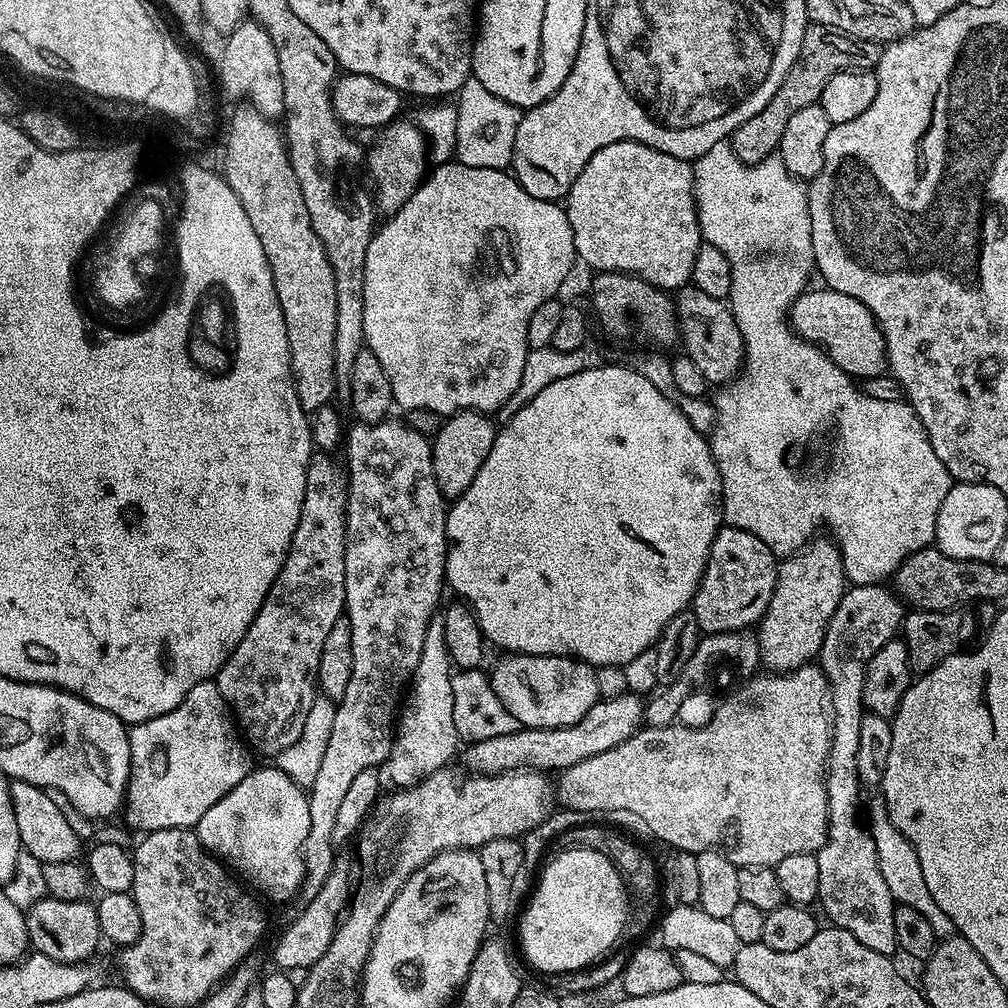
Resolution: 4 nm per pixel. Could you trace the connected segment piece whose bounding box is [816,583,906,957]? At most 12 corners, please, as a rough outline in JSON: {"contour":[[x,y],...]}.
{"contour":[[844,593],[818,667],[828,683],[828,837],[819,907],[895,957],[893,900],[862,819],[858,726],[868,663],[906,605]]}

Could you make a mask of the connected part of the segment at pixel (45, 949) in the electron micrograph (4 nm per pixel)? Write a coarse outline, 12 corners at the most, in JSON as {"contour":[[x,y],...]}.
{"contour":[[42,899],[27,909],[29,945],[63,964],[102,944],[96,906]]}

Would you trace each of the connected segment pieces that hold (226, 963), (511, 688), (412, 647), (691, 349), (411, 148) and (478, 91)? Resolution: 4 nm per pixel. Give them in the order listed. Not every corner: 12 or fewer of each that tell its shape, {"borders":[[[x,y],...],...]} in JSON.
{"borders":[[[193,829],[132,852],[142,934],[212,992],[263,938],[261,901]],[[504,654],[490,672],[525,728],[561,728],[600,699],[571,656]],[[354,423],[346,590],[354,667],[307,789],[307,902],[338,810],[390,754],[446,592],[429,437]],[[675,293],[683,351],[712,386],[736,379],[744,343],[724,300]],[[397,118],[366,152],[374,203],[397,212],[424,179],[428,141]],[[468,79],[455,159],[507,169],[521,109]]]}

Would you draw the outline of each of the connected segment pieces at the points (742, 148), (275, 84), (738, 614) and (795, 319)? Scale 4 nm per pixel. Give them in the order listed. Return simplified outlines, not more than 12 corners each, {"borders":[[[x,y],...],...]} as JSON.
{"borders":[[[809,23],[774,98],[732,131],[743,164],[773,155],[834,74],[875,69],[877,41]],[[246,18],[227,33],[220,84],[258,114],[284,114],[274,42]],[[717,528],[690,605],[701,633],[751,629],[774,594],[762,538]],[[827,286],[792,303],[790,323],[847,376],[885,375],[874,314]]]}

